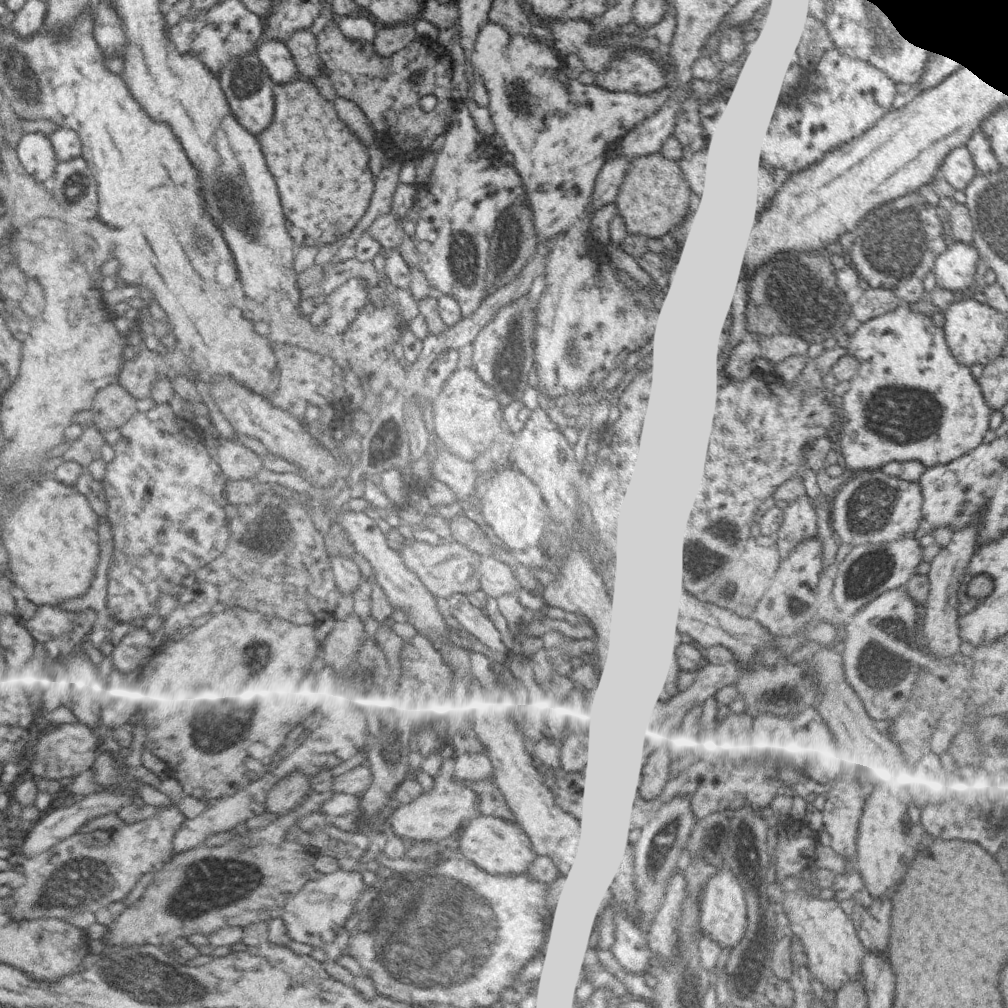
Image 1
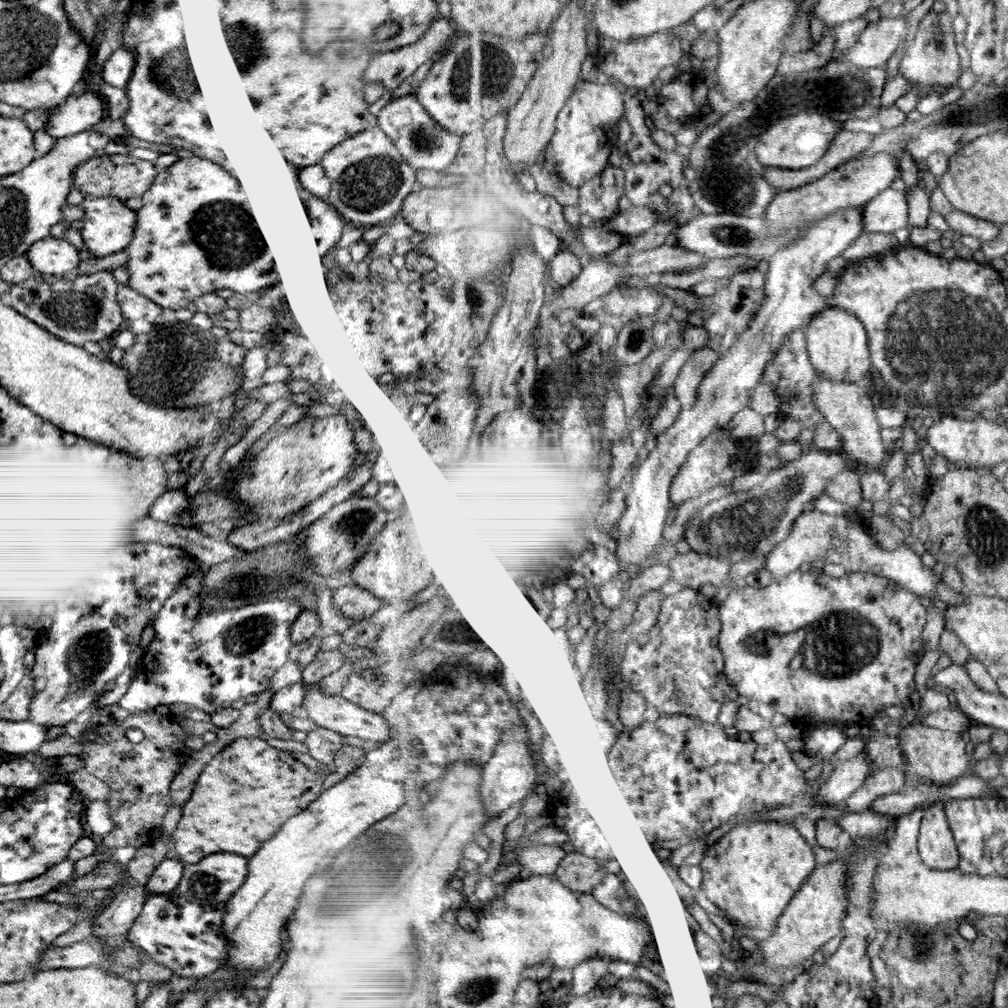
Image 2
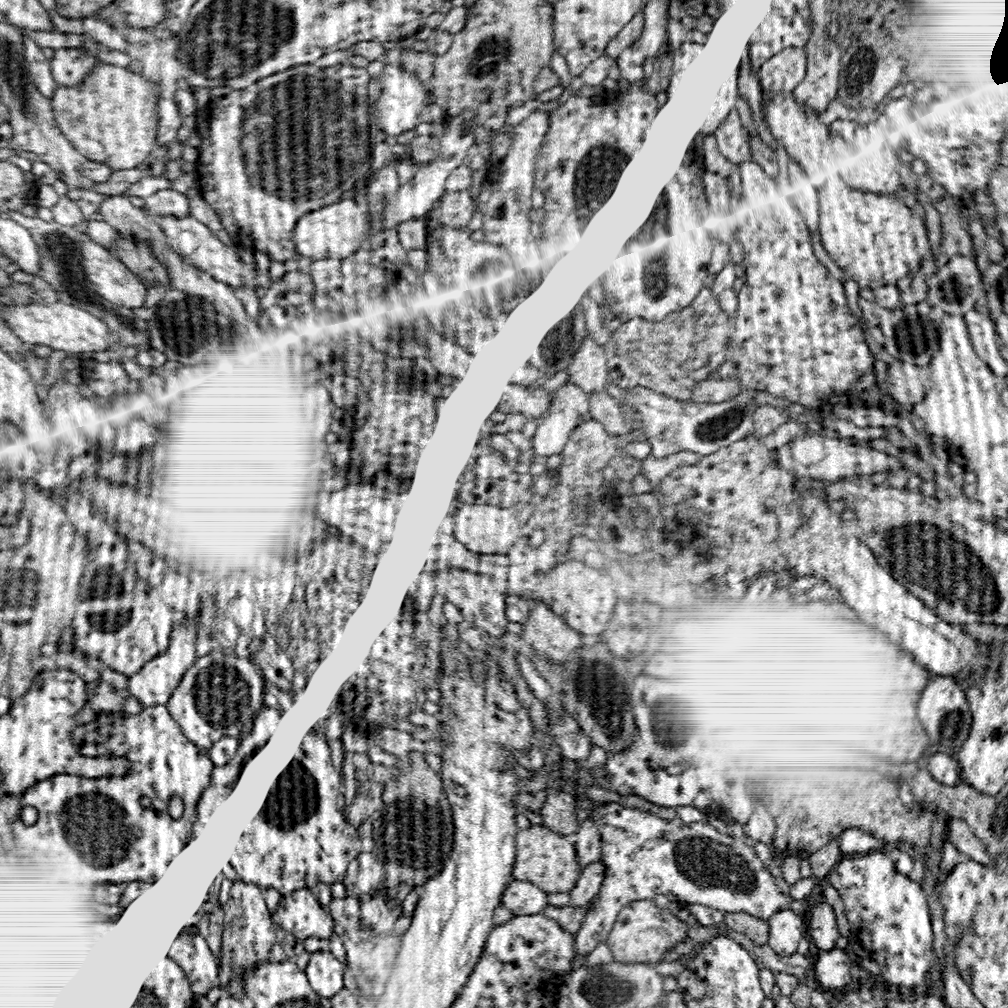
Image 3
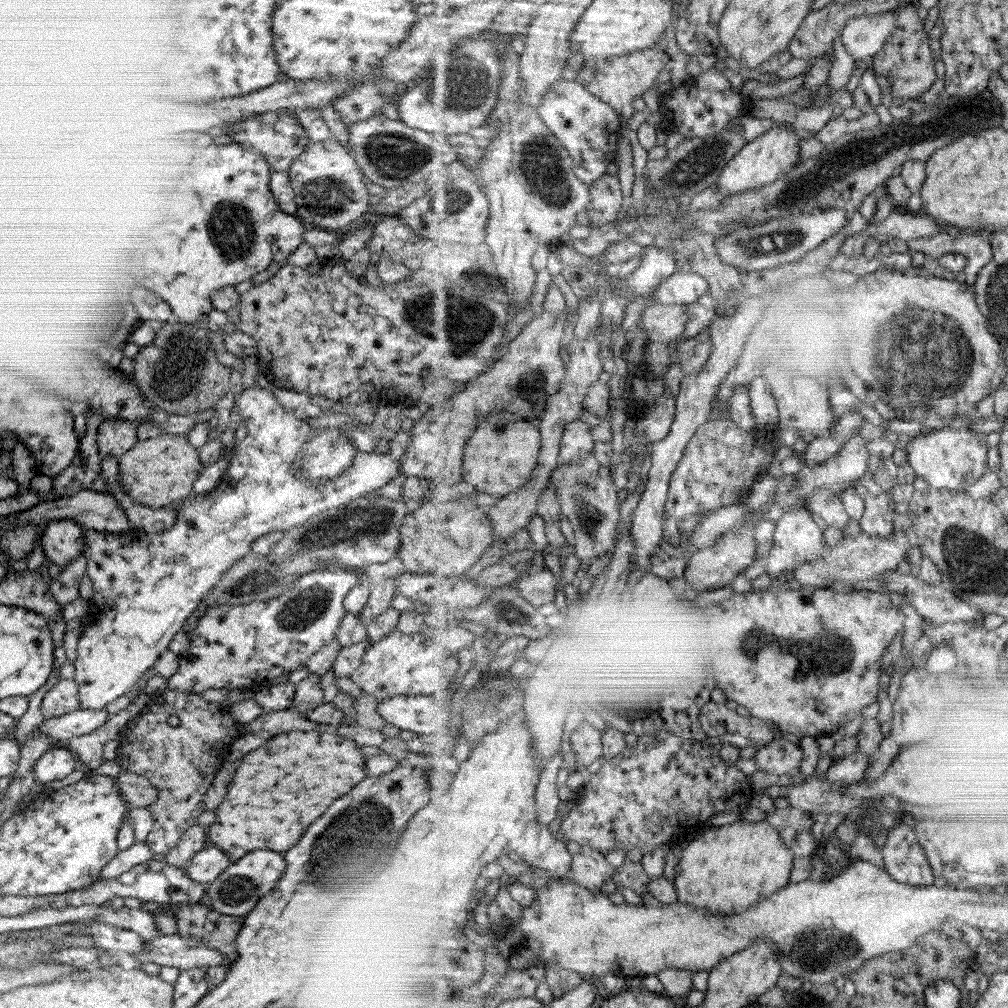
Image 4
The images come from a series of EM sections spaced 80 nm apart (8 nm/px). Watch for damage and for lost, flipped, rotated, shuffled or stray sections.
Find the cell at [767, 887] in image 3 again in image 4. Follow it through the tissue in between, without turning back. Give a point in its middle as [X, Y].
[144, 589]

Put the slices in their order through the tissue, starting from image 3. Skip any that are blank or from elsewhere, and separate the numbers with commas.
3, 2, 1, 4

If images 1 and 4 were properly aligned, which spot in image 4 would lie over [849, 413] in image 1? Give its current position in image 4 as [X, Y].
[257, 272]

